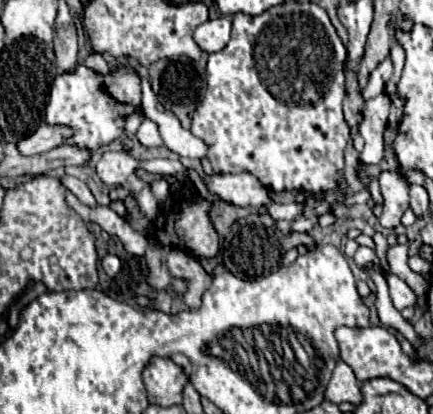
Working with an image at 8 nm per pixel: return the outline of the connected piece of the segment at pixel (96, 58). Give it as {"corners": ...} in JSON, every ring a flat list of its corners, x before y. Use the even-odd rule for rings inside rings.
{"corners":[[90,53,88,57,86,57,86,65,90,67,90,69,94,69,96,73,106,73,110,67,108,67,108,63,104,61,104,57,102,57,102,53]]}

